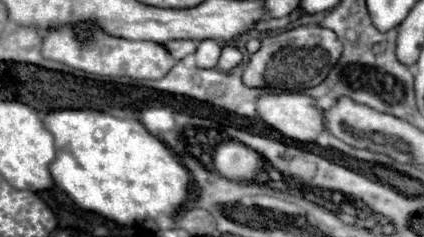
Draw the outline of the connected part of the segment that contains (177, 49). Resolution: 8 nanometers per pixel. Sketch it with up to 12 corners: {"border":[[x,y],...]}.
{"border":[[171,40],[165,44],[177,60],[197,50],[195,40]]}

